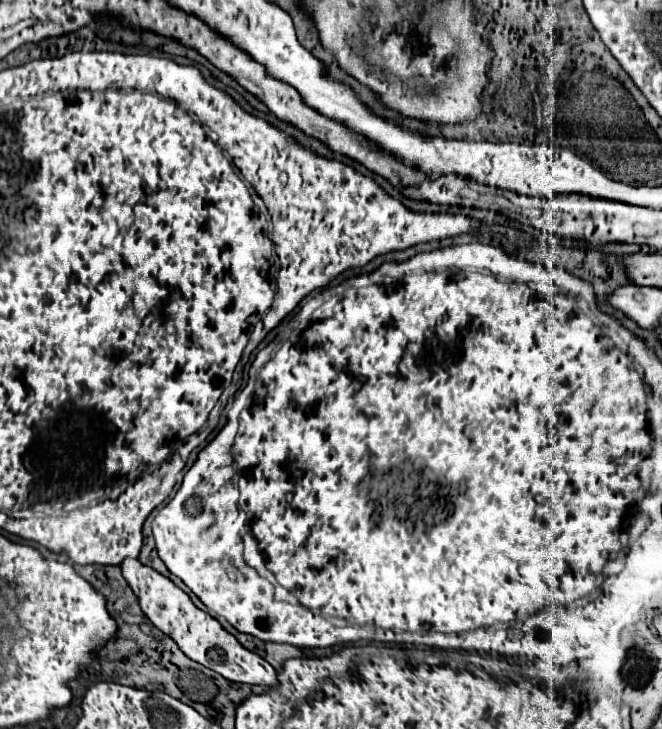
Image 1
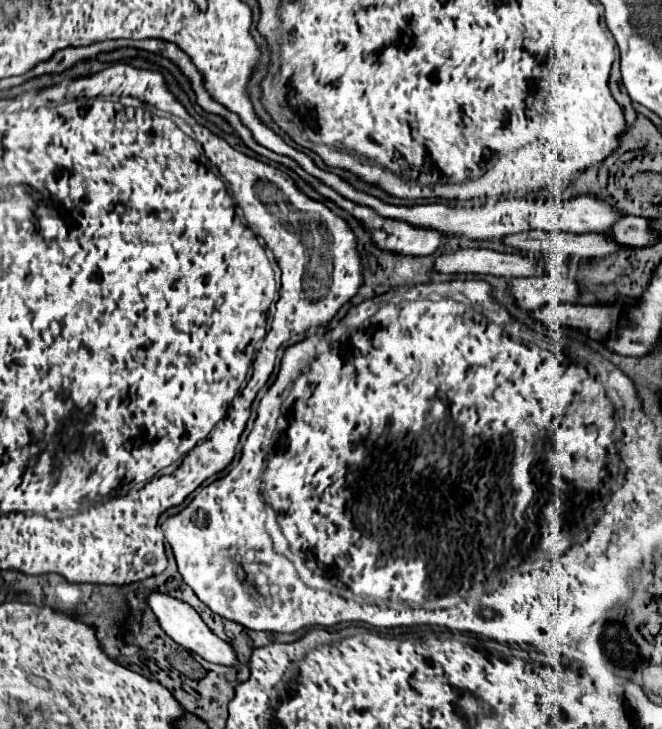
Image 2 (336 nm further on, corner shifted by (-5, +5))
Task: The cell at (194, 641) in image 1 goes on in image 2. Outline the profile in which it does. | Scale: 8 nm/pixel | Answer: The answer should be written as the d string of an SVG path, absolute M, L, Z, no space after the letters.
M151 591L147 595L147 605L149 609L155 613L161 629L177 643L181 645L183 649L191 651L191 653L197 653L199 657L203 657L205 661L209 663L217 663L217 665L225 665L225 667L235 667L237 665L237 655L235 655L235 649L231 647L231 643L219 639L217 635L213 635L213 631L205 625L205 621L201 619L201 615L191 607L187 605L185 601L177 599L177 597L171 597L171 595L165 595L165 593L159 593L159 591Z

